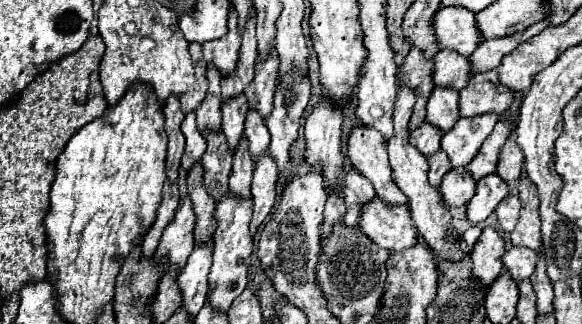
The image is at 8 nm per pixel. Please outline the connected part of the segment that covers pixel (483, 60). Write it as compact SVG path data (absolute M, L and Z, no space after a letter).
M540 20L536 24L532 24L530 28L516 32L512 36L504 36L504 38L492 38L492 40L484 40L478 44L478 48L472 52L470 62L474 72L488 72L500 66L500 60L510 54L512 50L516 50L522 42L526 42L528 38L540 34L544 28L548 28L548 20Z

